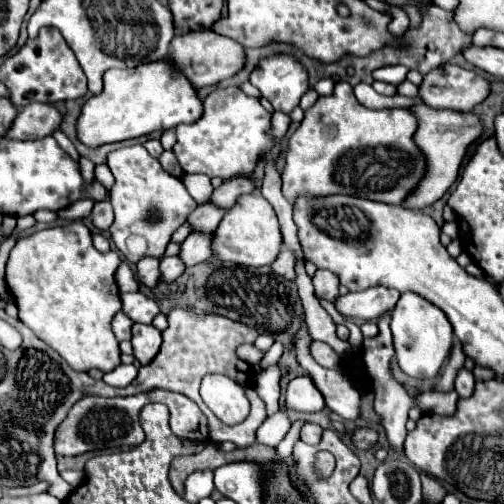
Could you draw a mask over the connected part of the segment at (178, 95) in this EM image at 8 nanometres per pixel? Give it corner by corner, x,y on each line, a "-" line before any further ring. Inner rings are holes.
163,58
161,62
147,62
131,70
111,68
105,72
103,82
103,92
85,102
77,120
79,140
87,146
139,138
155,130
175,128
181,122
195,122
203,114
203,102
199,100
197,90
169,58

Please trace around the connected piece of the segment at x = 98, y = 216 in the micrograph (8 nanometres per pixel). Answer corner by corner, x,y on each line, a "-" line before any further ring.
105,200
105,202
99,202
93,206
93,212
91,212
91,220
93,220
93,226
101,232
109,230
111,228
111,222
113,222
113,210
111,210
111,204

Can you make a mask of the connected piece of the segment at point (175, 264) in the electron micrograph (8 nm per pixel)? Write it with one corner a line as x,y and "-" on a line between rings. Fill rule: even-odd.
163,256
161,258
161,280
163,282
173,282
183,274
185,266
179,256

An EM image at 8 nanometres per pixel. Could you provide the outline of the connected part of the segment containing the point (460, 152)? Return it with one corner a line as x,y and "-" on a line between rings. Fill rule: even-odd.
425,104
413,106
413,112
419,120
419,128
415,132
415,144
421,148
421,152
427,156
427,176
419,184
419,188
403,202
407,208
425,208
433,202
437,202
457,180
461,162
467,154
469,144
473,144
483,134
483,120
475,112
455,112
455,110
435,110

